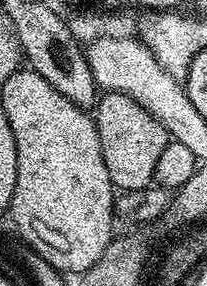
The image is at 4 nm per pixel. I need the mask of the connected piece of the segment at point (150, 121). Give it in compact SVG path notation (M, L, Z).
M105 92L97 100L94 106L94 120L98 139L102 143L102 159L106 159L106 171L110 171L110 179L117 190L127 191L130 189L145 189L153 184L154 163L158 163L158 155L169 143L169 135L159 122L155 120L134 99L130 99L124 93Z

